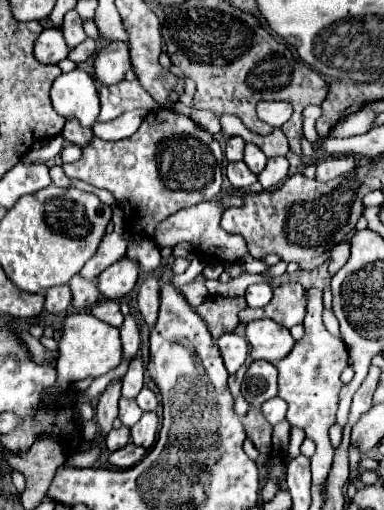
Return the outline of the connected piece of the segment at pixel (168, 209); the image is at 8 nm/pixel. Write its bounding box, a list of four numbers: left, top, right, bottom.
[63,109,223,237]

